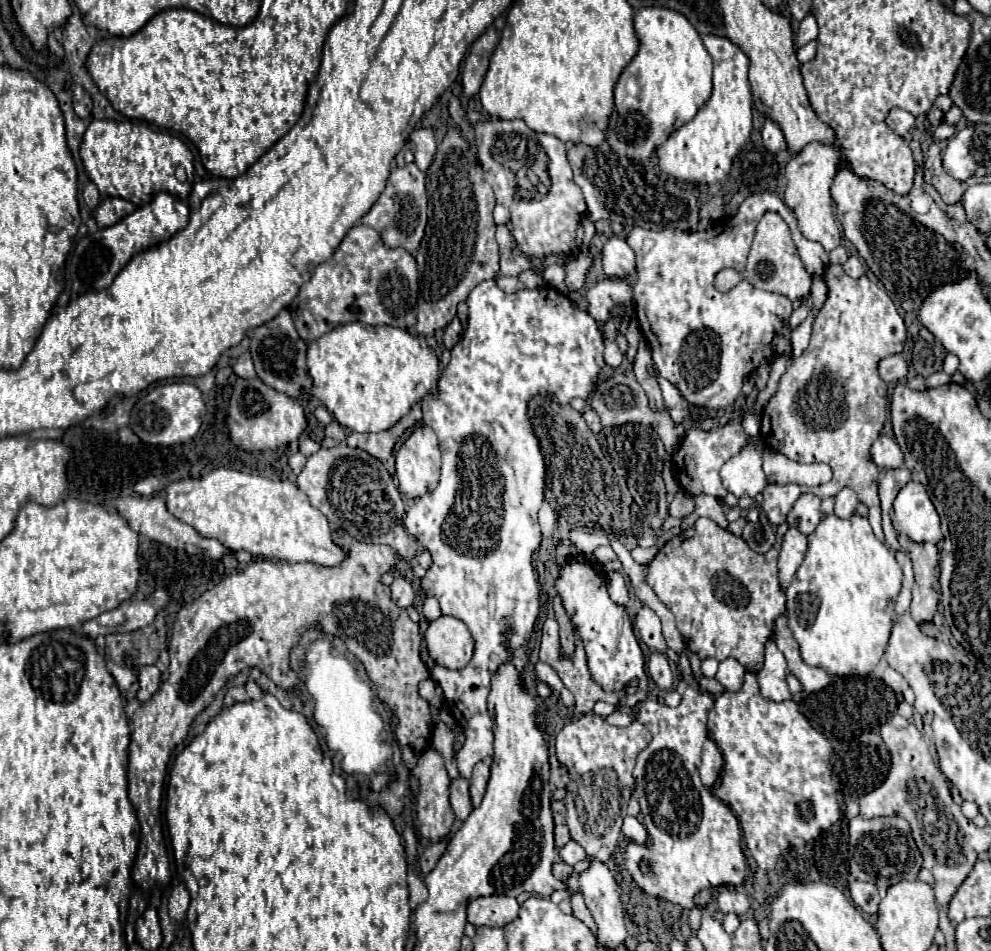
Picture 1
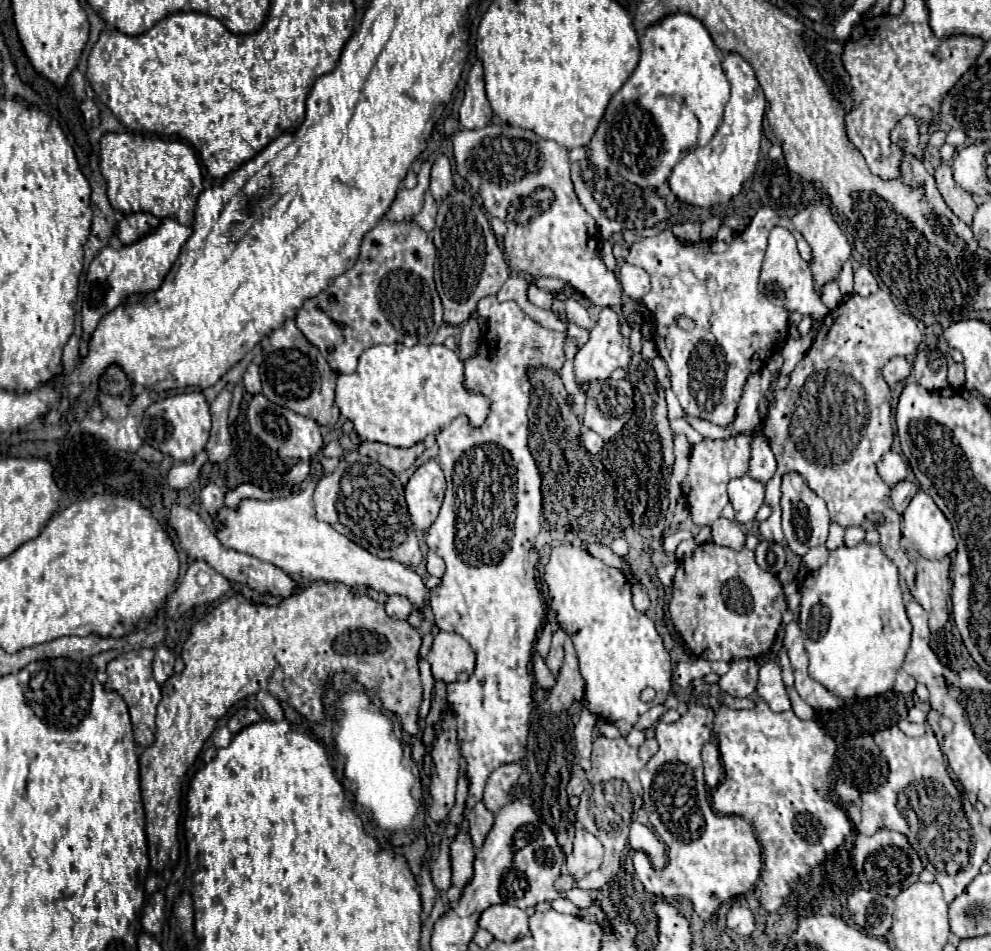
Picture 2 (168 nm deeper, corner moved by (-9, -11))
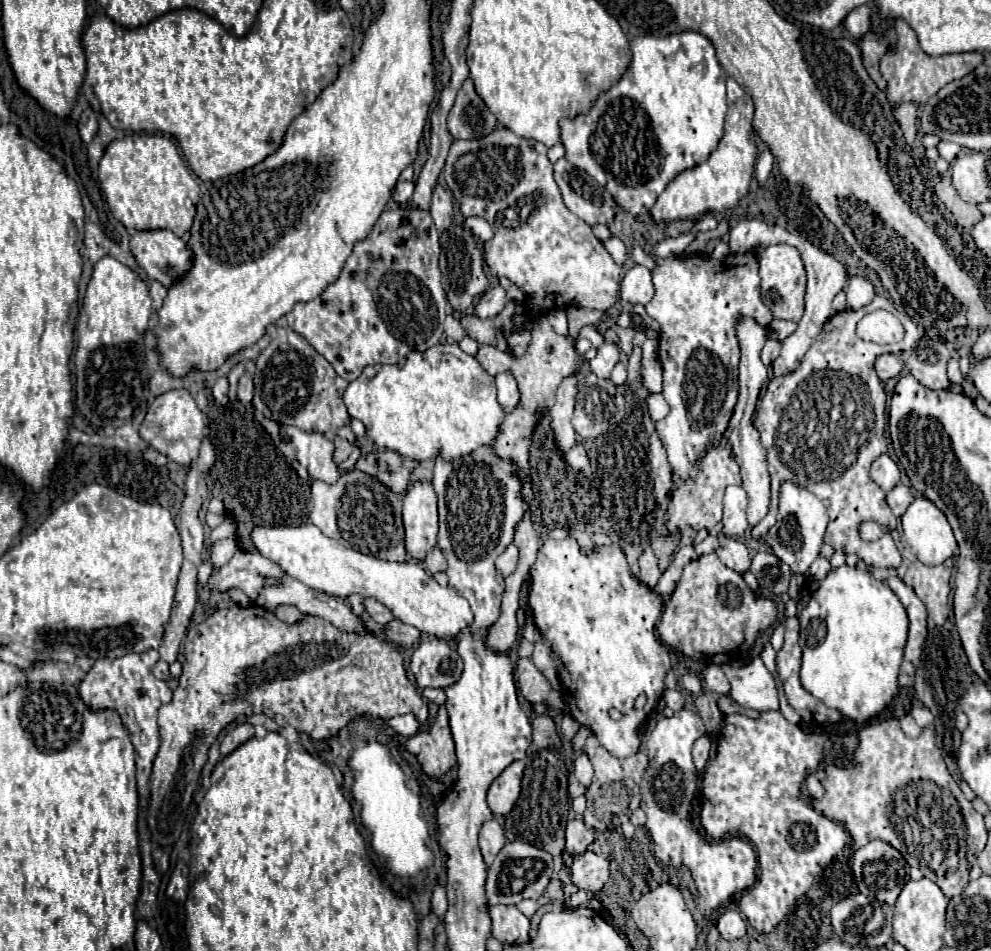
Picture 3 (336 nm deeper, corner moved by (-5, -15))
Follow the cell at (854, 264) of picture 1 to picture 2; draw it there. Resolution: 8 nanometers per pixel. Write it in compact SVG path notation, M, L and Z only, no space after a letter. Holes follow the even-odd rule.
M860 266L854 272L854 292L860 294L860 296L868 296L868 294L872 294L876 290L878 290L876 278L872 276L872 272L866 266Z

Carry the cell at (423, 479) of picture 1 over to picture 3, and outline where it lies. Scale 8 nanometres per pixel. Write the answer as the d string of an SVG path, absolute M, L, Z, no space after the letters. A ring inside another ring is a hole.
M412 484L404 496L402 518L406 530L406 552L422 562L438 540L438 510L432 484Z

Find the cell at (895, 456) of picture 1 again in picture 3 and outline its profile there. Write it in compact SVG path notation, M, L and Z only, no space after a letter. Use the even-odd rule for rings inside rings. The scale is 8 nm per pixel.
M882 454L882 456L878 456L874 460L872 470L870 470L870 476L886 492L892 490L900 482L900 470L898 470L896 462L888 454Z

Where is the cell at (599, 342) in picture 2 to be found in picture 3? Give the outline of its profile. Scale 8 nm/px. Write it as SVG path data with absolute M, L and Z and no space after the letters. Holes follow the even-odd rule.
M590 348L590 352L584 354L584 368L580 372L570 374L562 380L558 392L556 392L556 404L550 412L550 428L554 436L554 446L560 452L568 452L576 444L576 432L572 428L572 412L574 412L574 398L576 398L576 386L582 380L582 372L588 370L588 360L596 356L596 348Z

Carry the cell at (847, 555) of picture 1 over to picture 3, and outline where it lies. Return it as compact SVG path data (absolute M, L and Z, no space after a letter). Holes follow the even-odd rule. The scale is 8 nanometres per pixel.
M850 566L832 570L810 590L800 610L802 686L844 718L866 724L898 692L898 672L908 636L908 616L888 584Z

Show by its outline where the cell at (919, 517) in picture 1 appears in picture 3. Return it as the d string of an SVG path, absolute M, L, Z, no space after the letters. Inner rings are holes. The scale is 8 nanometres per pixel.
M920 494L902 516L902 526L914 556L926 566L942 564L956 550L956 538L944 512Z

